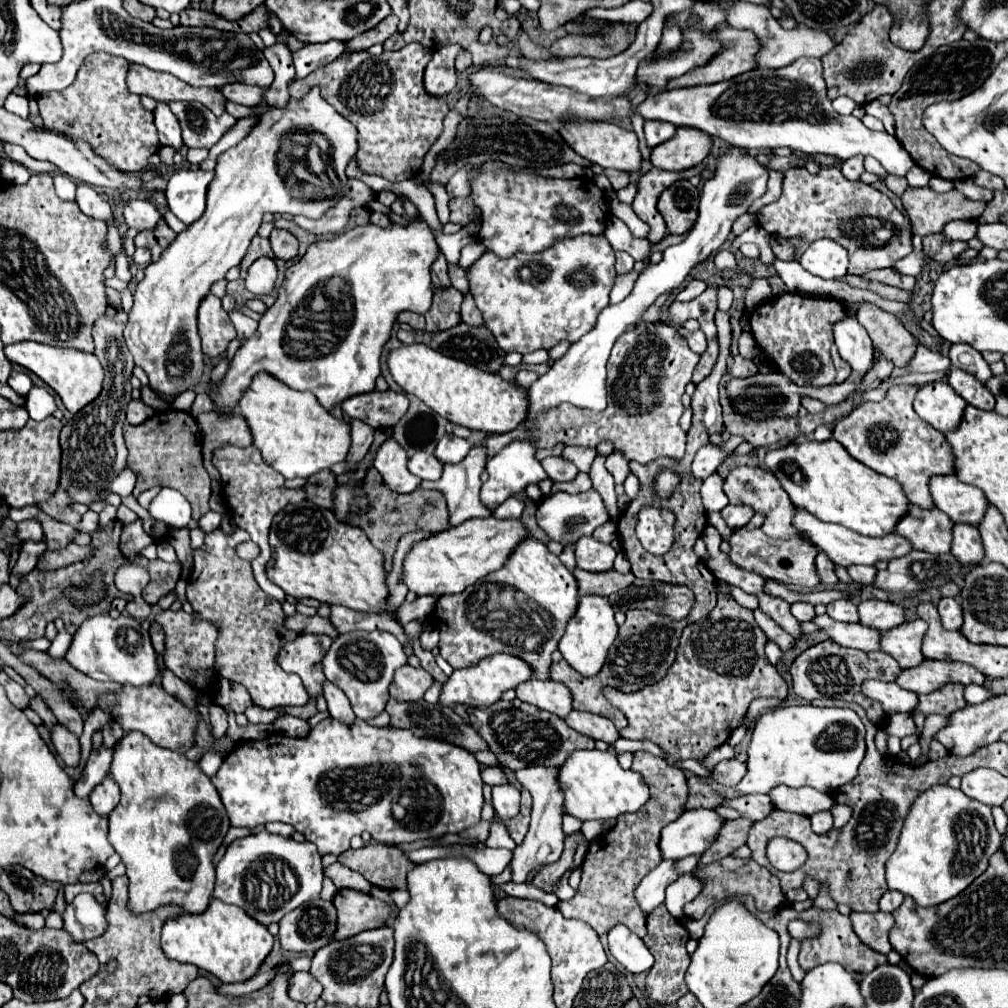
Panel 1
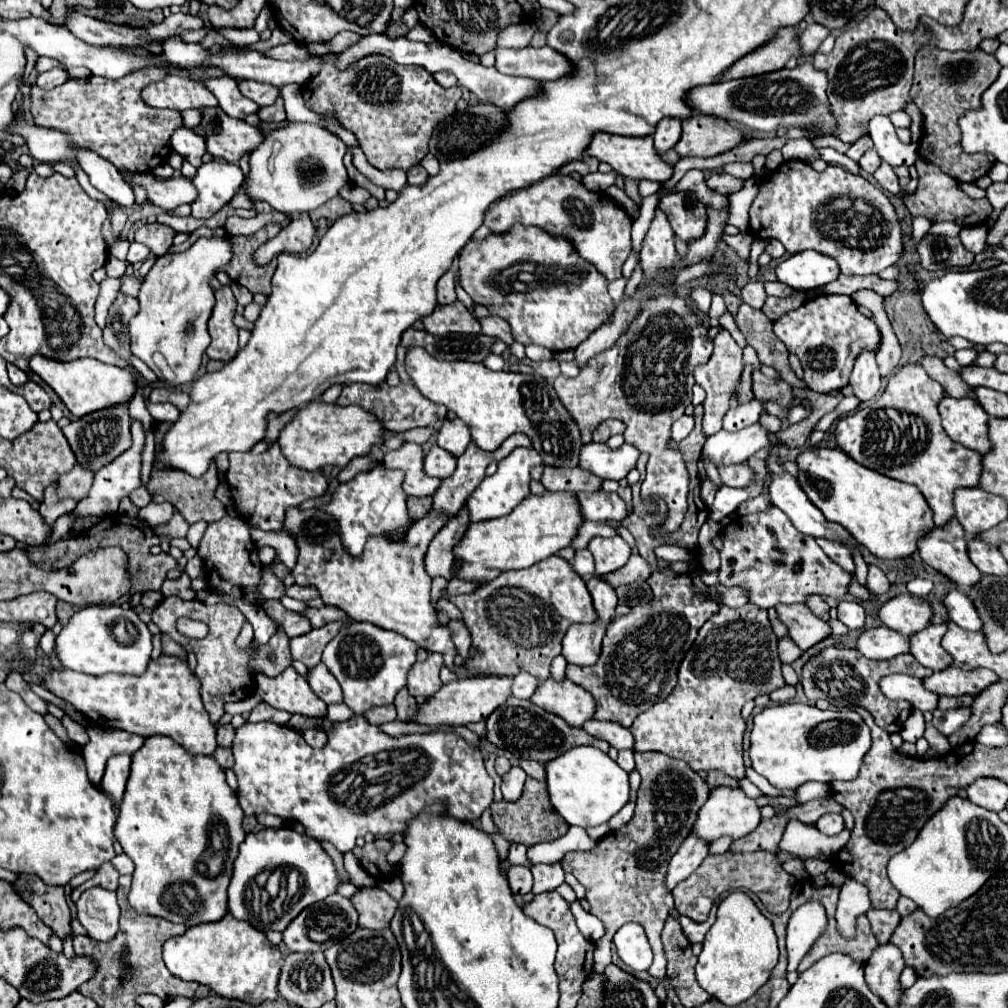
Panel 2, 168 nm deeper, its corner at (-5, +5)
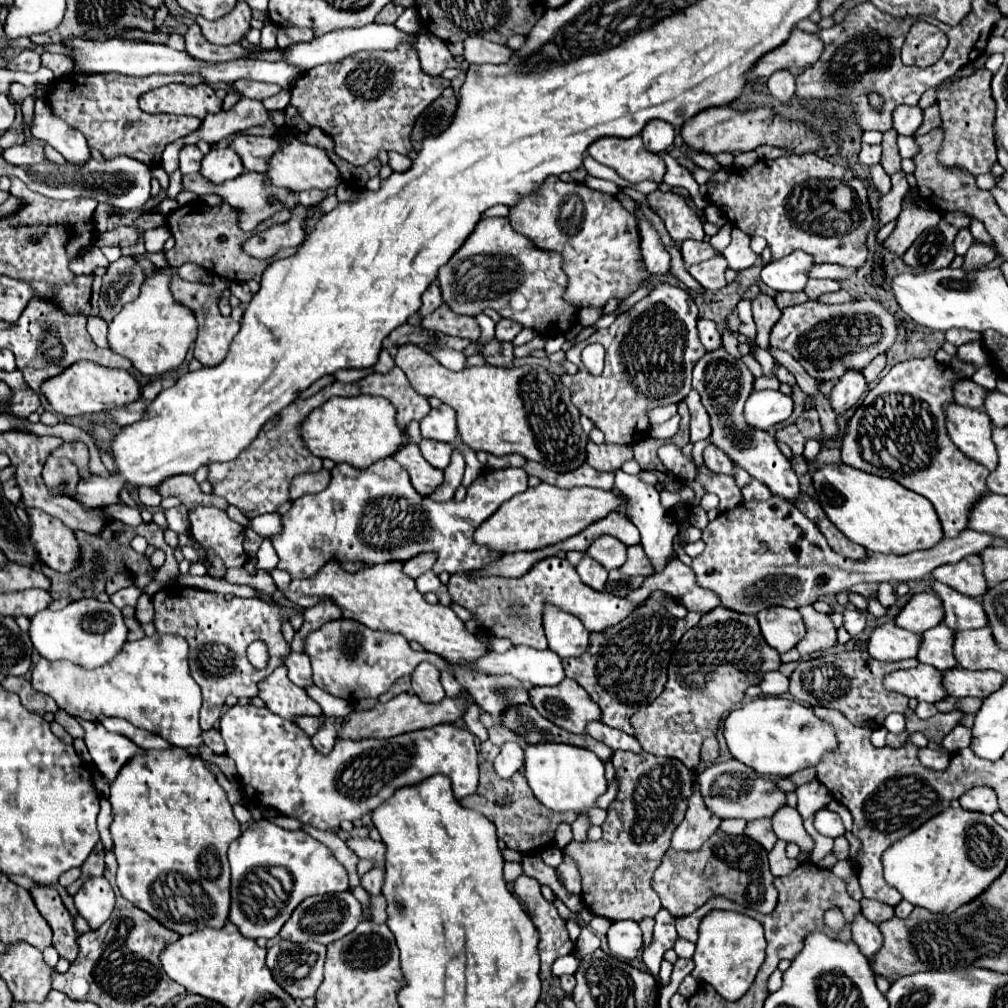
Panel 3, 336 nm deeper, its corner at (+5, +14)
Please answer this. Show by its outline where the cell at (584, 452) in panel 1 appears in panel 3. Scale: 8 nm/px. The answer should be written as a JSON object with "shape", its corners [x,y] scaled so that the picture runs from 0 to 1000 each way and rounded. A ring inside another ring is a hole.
{"shape":[[[585,438],[581,447],[583,447],[581,459],[593,467],[611,467],[617,463],[619,457],[627,455],[627,443],[625,441],[605,441],[605,439],[591,441]]]}

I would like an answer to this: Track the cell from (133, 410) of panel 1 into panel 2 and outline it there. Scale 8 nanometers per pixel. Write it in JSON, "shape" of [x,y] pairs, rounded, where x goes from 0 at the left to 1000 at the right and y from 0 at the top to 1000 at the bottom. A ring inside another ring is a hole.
{"shape":[[[131,417],[131,437],[133,440],[129,442],[129,446],[125,446],[123,450],[119,450],[113,458],[109,458],[107,462],[103,462],[103,466],[95,468],[93,472],[93,480],[89,484],[89,490],[79,498],[79,502],[75,502],[73,508],[67,508],[63,512],[60,512],[54,520],[52,520],[52,526],[48,530],[48,540],[54,540],[56,536],[63,534],[73,518],[81,512],[109,512],[109,510],[115,510],[117,506],[117,500],[121,494],[125,494],[129,488],[133,488],[135,484],[141,482],[141,472],[139,472],[139,466],[141,466],[141,446],[143,446],[143,438],[145,438],[145,431],[143,431],[143,425],[141,425],[141,419],[139,417]]]}

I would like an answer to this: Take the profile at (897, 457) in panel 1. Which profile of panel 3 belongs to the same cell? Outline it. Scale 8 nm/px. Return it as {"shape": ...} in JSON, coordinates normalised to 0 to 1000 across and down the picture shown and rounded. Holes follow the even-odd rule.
{"shape":[[[927,354],[895,358],[857,394],[857,400],[841,418],[841,428],[835,434],[835,459],[871,473],[889,475],[899,485],[925,497],[938,533],[948,533],[958,527],[966,501],[982,489],[978,481],[980,467],[956,453],[938,428],[938,402],[946,400],[944,386],[946,378],[952,376],[944,364],[933,362]],[[897,392],[903,392],[907,400],[889,400],[887,406],[887,394]]]}

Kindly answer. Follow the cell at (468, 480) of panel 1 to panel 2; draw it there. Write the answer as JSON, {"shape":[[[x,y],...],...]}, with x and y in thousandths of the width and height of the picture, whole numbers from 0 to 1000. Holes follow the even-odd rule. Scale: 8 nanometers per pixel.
{"shape":[[[464,504],[456,506],[450,514],[444,516],[444,520],[431,532],[431,536],[425,542],[425,548],[421,552],[423,567],[431,571],[440,571],[446,575],[446,562],[448,562],[448,542],[452,540],[452,534],[460,530],[460,524],[464,522]]]}

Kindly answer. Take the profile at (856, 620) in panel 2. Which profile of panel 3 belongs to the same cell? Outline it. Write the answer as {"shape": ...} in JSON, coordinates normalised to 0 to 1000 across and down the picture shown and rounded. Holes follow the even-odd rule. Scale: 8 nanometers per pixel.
{"shape":[[[843,602],[843,604],[837,604],[837,624],[839,624],[845,632],[849,632],[851,628],[855,628],[857,622],[859,622],[859,612],[857,612],[855,606],[845,604],[845,602]]]}

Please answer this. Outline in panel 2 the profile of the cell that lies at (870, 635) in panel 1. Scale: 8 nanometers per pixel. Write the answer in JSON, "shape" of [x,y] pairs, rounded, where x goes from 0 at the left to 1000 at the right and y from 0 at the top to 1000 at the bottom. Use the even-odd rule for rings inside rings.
{"shape":[[[879,621],[855,625],[849,635],[849,645],[865,655],[881,655],[901,647],[901,633]]]}

